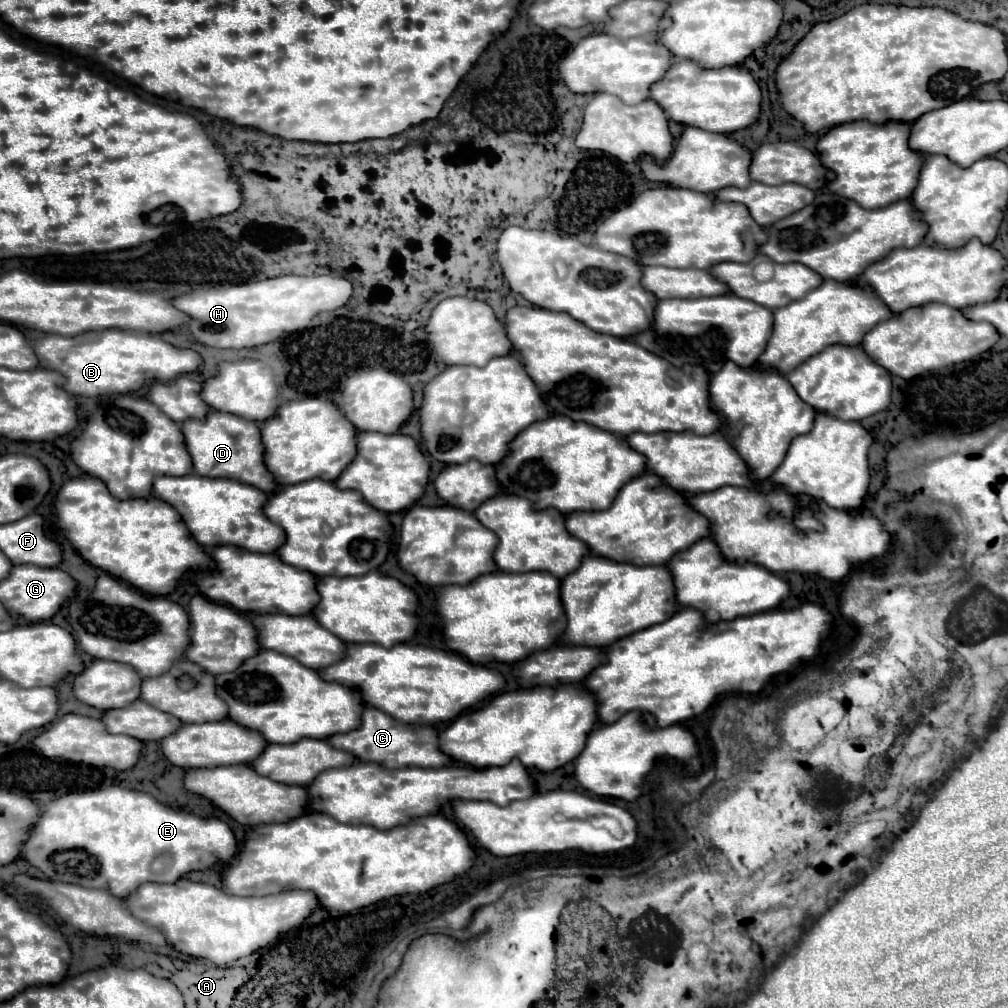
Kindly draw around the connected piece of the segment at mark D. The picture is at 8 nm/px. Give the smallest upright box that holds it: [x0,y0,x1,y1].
[182,410,278,494]

